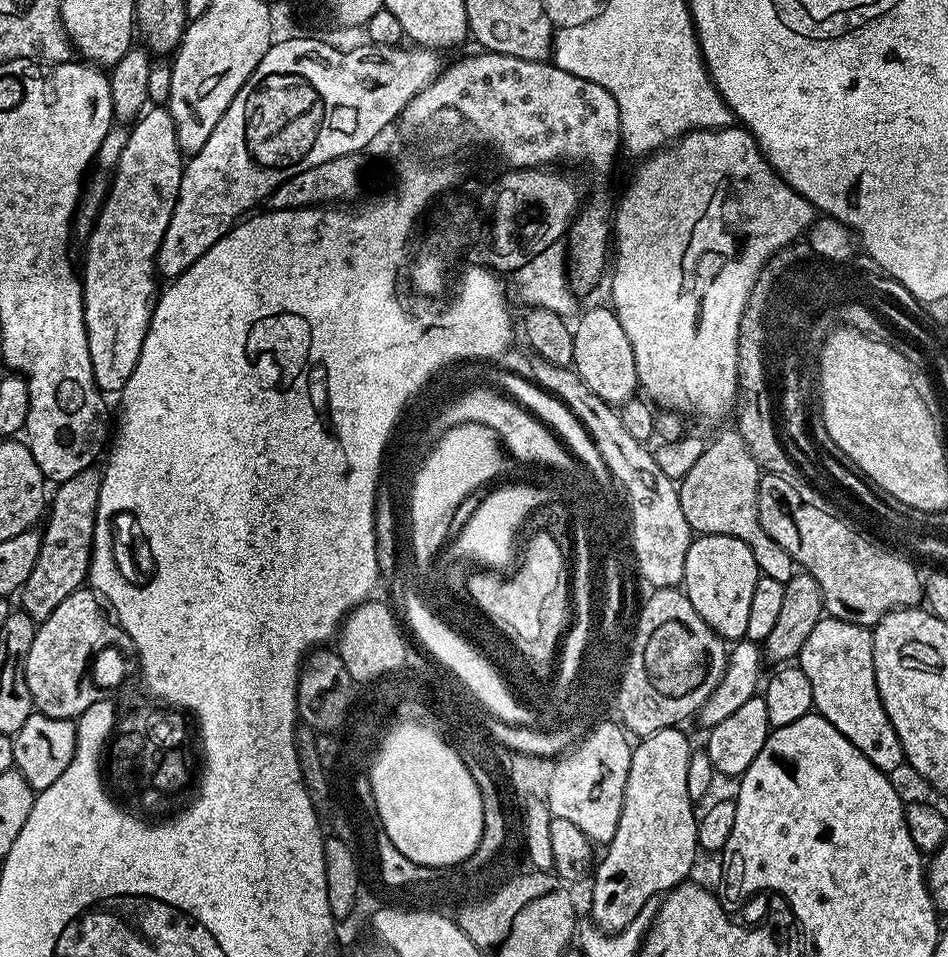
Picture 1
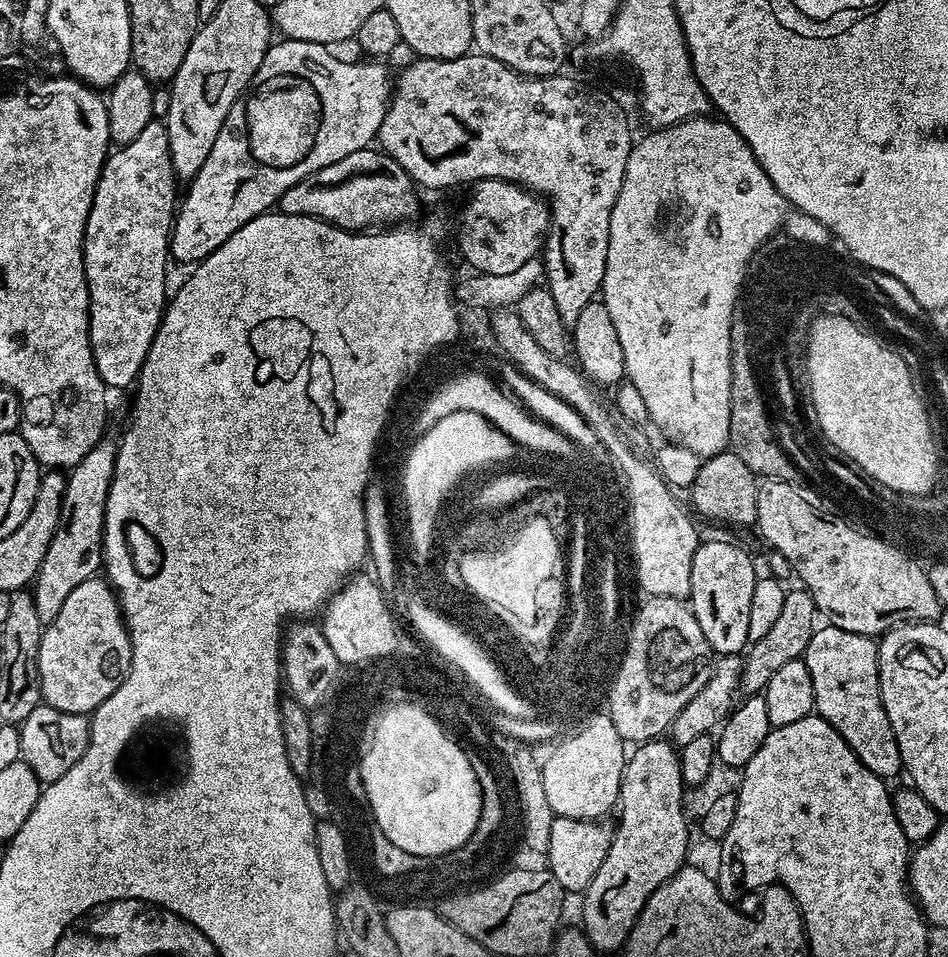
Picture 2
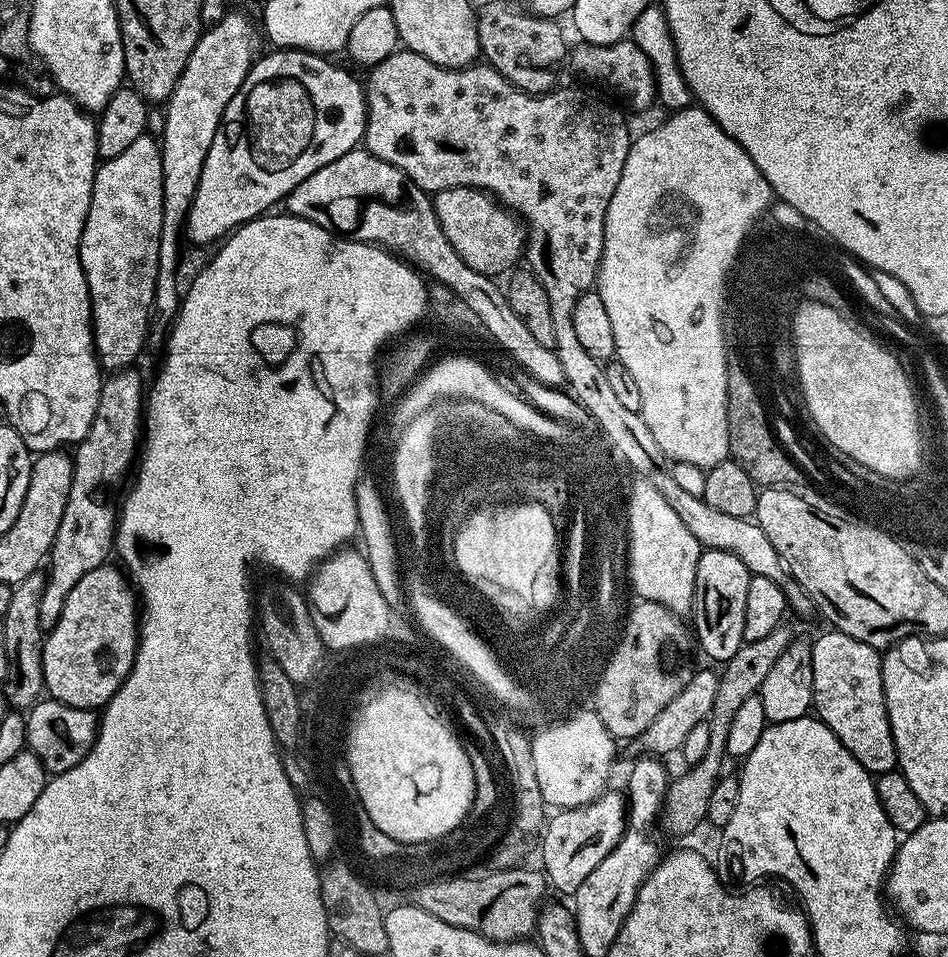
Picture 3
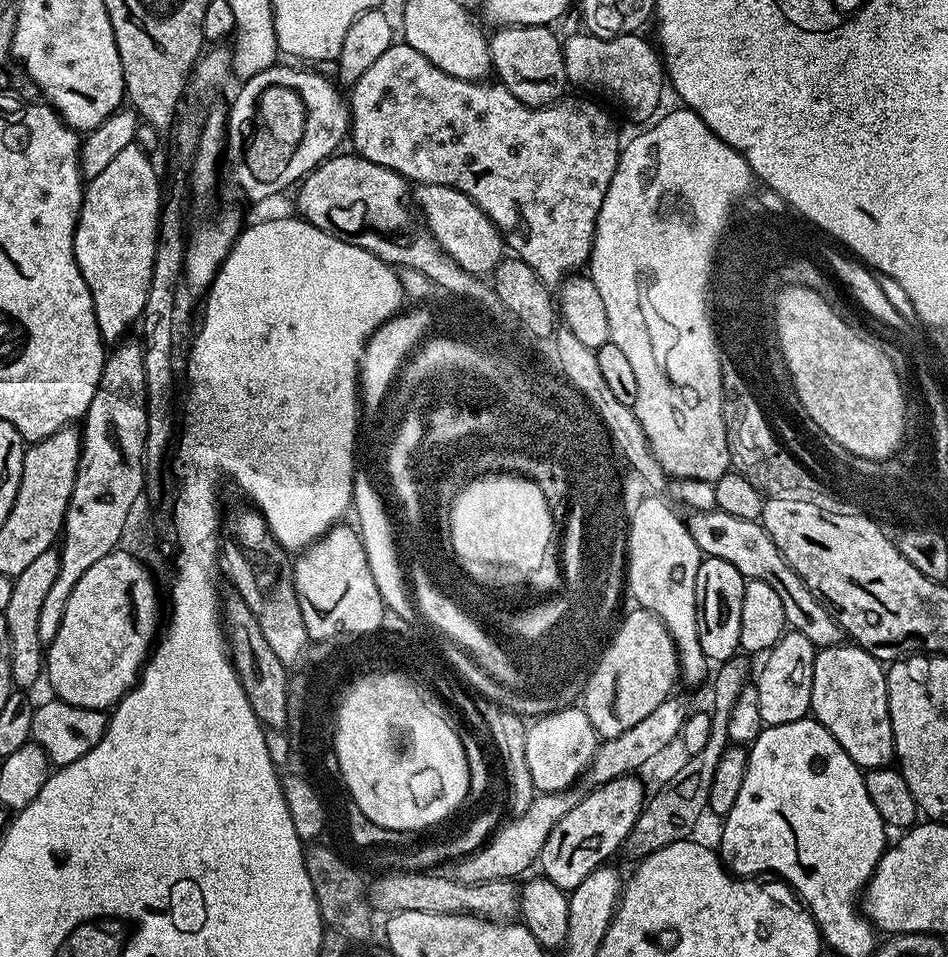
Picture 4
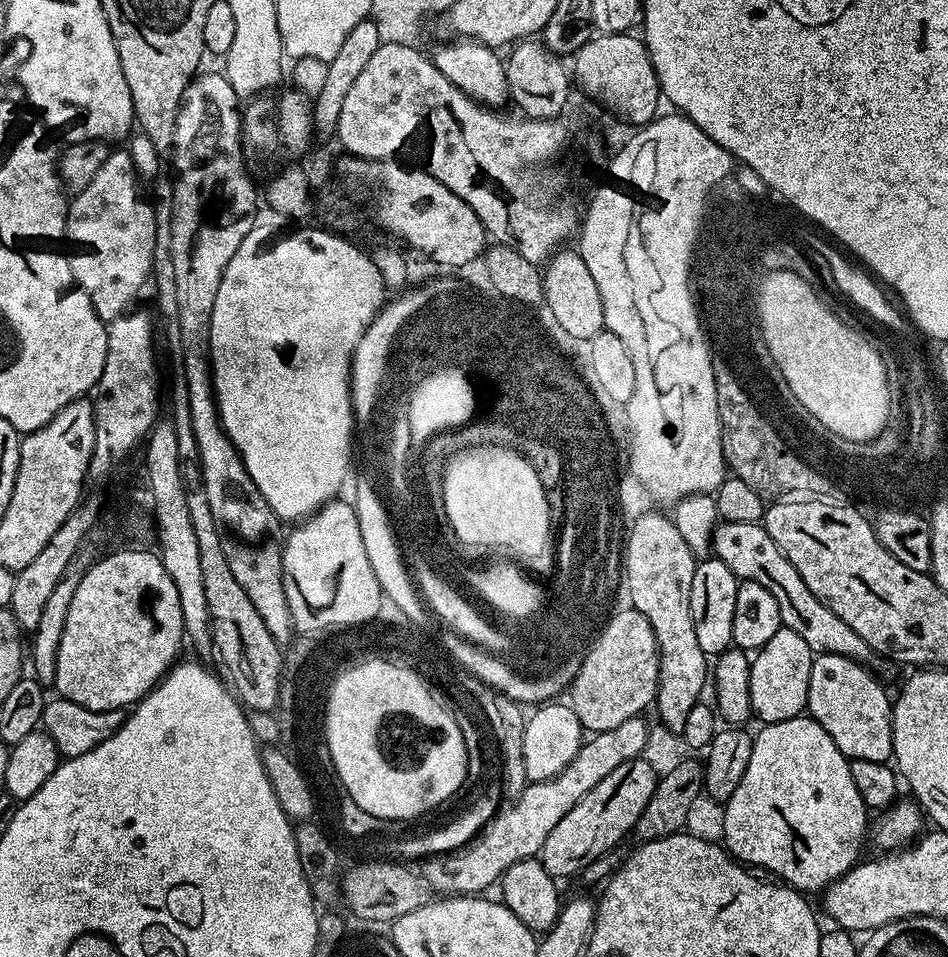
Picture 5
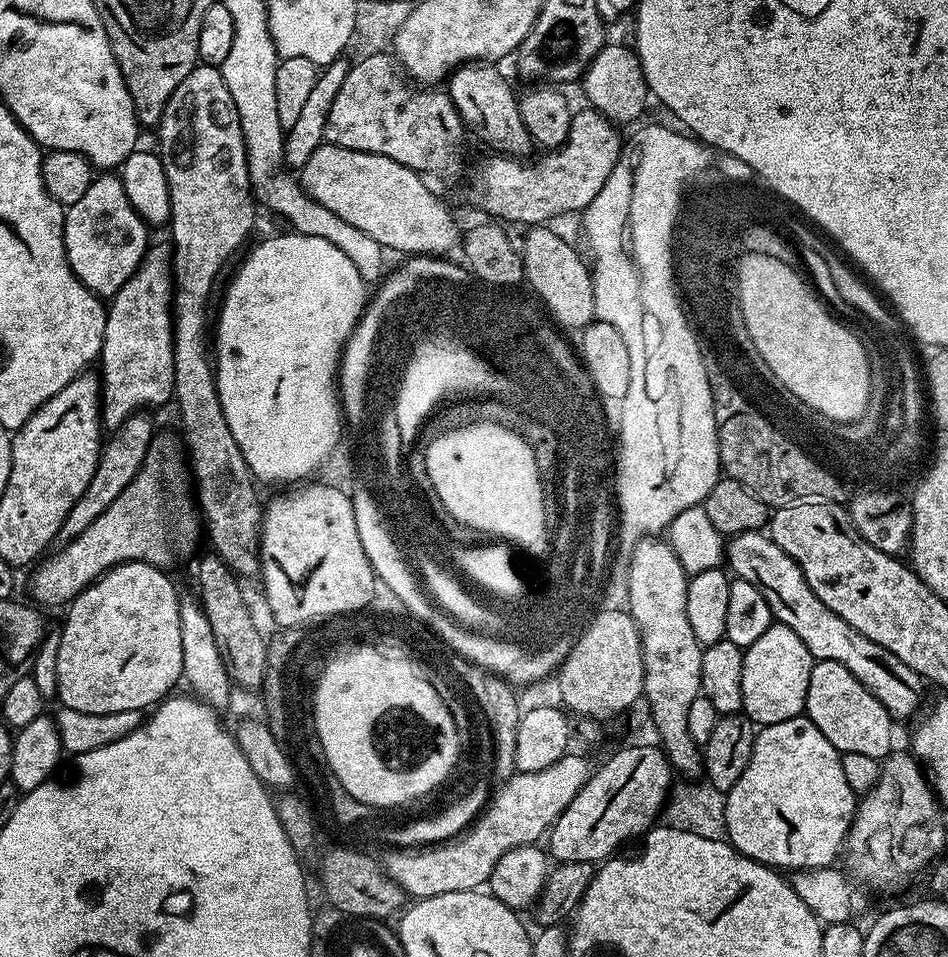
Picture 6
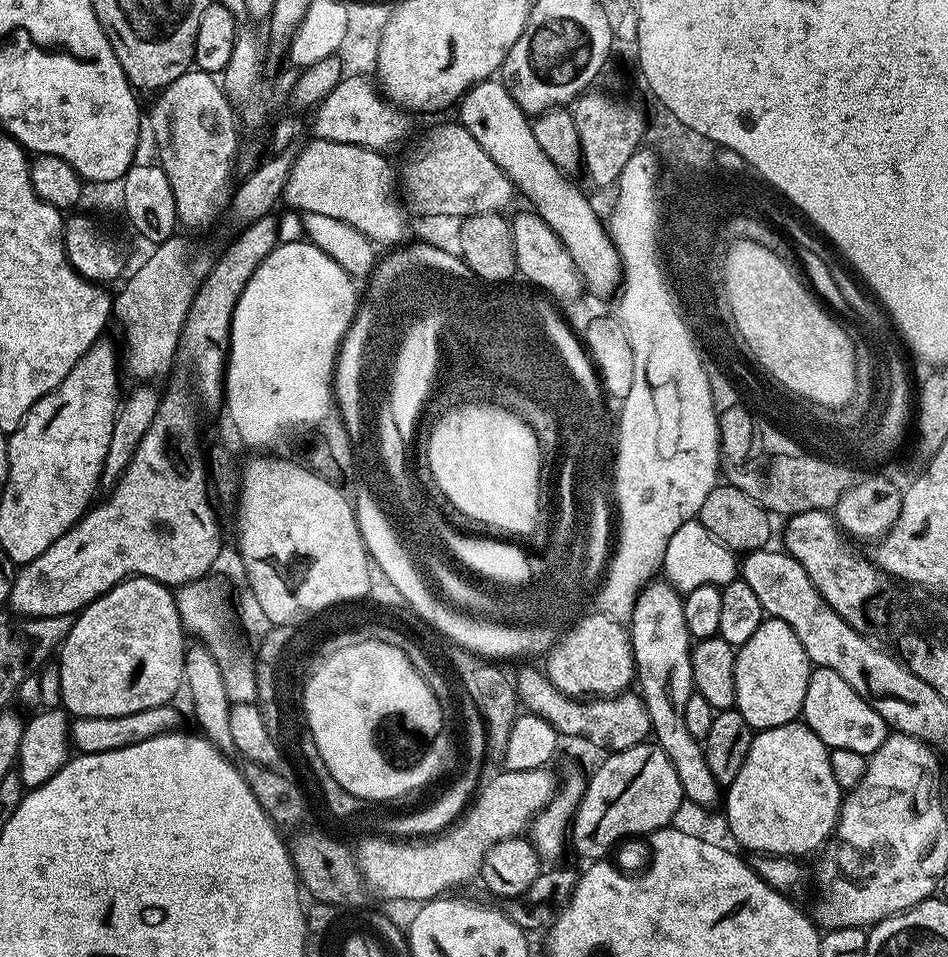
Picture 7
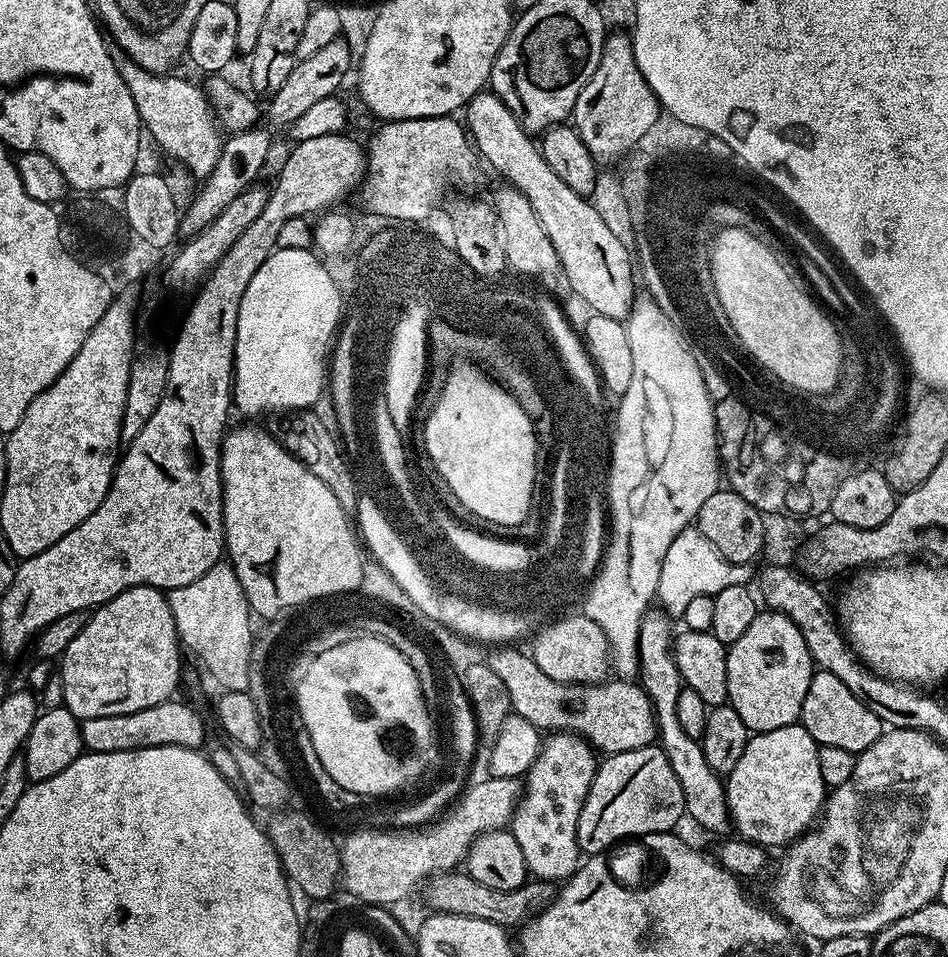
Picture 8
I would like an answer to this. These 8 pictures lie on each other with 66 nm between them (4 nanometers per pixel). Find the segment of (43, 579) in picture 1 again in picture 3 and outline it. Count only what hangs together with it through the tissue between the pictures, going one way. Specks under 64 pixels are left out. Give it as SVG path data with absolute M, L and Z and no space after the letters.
M116 370L109 376L112 377L109 380L107 377L100 385L94 422L86 438L74 448L70 498L66 498L66 510L62 510L62 522L52 543L52 551L48 553L42 603L38 610L38 622L45 630L54 627L58 618L62 618L66 597L74 586L78 586L79 580L113 555L118 519L116 491L124 475L133 471L142 444L145 381L140 381L136 370Z

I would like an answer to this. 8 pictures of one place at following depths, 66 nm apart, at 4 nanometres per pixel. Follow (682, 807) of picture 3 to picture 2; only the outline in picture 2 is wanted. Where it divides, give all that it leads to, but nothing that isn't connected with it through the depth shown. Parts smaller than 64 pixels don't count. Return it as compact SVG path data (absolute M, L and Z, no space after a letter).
M789 589L784 596L781 613L778 614L777 621L774 622L770 632L765 637L753 641L745 651L743 657L743 670L740 675L741 695L759 695L768 684L775 671L781 666L786 666L787 662L803 657L806 646L809 645L810 638L816 629L817 611L813 598L807 589Z

